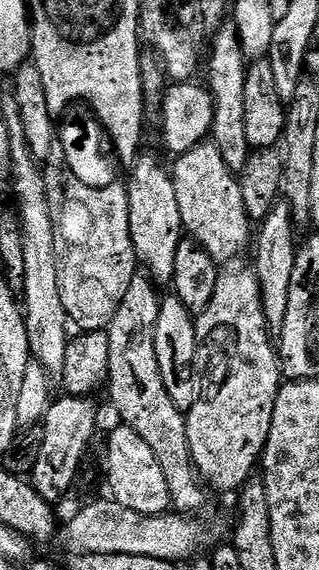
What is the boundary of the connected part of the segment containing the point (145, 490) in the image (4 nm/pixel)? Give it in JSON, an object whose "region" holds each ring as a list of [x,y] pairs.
{"region":[[[119,423],[118,428],[110,432],[106,440],[106,484],[110,487],[109,495],[120,506],[136,510],[144,516],[161,516],[171,511],[168,481],[164,478],[164,469],[156,462],[156,454],[148,447],[148,442],[127,424]]]}

